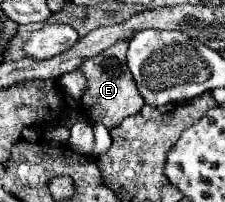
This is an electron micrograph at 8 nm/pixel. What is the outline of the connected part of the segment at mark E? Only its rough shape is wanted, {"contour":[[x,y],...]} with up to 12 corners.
{"contour":[[118,42],[80,66],[90,120],[112,130],[144,106]]}

